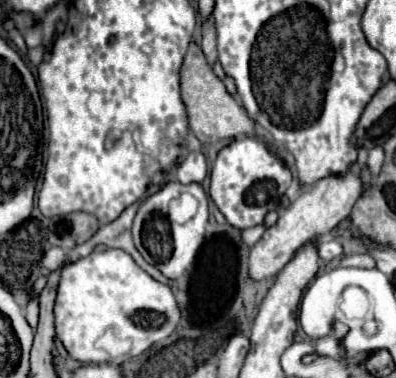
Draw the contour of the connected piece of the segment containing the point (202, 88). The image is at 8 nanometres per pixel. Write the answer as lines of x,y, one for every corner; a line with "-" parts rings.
195,42
189,44
189,50
187,50
183,66
181,66
181,100
187,110
189,128
199,138
201,144
235,138
239,134
253,134
253,128
255,128
253,120
249,120
245,110
239,106
237,98
227,94
223,82
213,74
201,48

